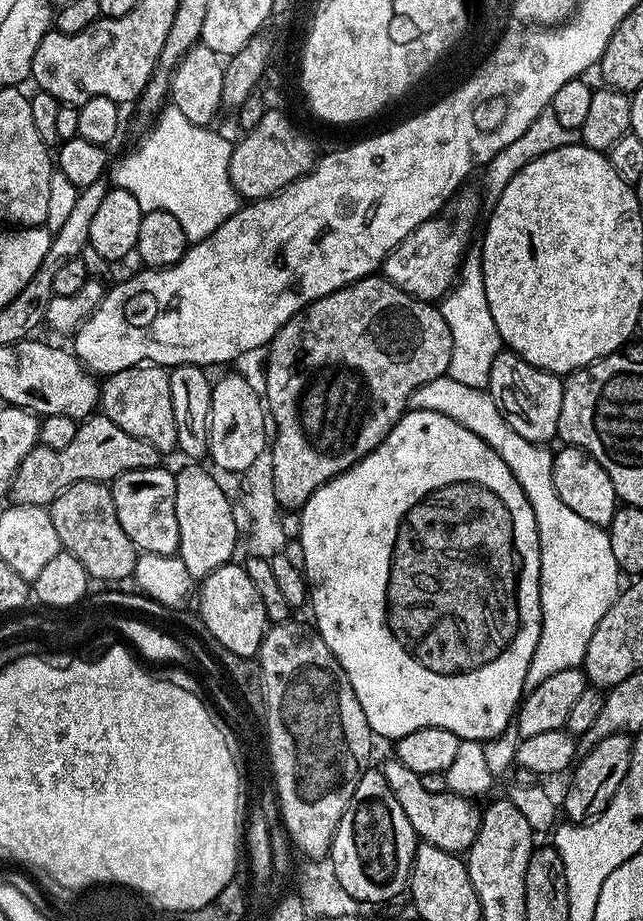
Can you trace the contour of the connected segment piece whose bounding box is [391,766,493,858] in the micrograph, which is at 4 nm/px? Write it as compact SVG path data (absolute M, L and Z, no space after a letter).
M399 766L393 767L391 773L394 790L398 790L398 798L402 798L402 806L406 806L406 814L410 814L410 822L414 822L414 830L418 830L421 841L433 852L467 857L478 842L478 834L482 834L482 822L490 810L493 797L486 796L482 790L453 787L433 790L426 786L426 778L421 773Z

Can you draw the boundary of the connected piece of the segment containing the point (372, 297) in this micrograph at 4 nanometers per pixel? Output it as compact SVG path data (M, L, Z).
M365 278L352 280L348 284L339 284L334 290L306 302L298 314L270 338L263 349L264 355L264 382L262 378L262 403L264 418L267 424L267 440L265 442L262 464L268 469L262 472L262 476L271 483L271 494L274 503L281 515L299 518L304 515L306 506L321 491L321 489L333 484L341 477L339 468L343 464L351 462L355 456L367 458L375 455L390 438L390 434L402 422L402 418L410 411L416 392L424 385L434 382L439 376L448 371L448 359L450 358L450 330L446 326L443 315L431 304L420 304L409 296L402 295L397 288L385 284L379 278Z

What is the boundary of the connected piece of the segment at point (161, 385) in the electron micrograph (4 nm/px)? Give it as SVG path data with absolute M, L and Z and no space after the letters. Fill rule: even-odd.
M137 362L113 369L105 379L104 407L107 417L139 441L149 442L159 457L179 453L176 411L170 395L171 371L155 362Z

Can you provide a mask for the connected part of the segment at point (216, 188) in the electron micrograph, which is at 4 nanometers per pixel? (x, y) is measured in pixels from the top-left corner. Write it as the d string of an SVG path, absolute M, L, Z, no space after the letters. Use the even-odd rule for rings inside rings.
M173 110L122 177L122 186L130 190L134 198L138 198L140 207L145 212L159 208L174 210L174 214L182 218L182 226L186 226L186 234L190 234L193 245L214 238L218 230L226 227L246 207L246 194L241 191L232 174L234 144L231 144L226 137L219 136L218 133L219 131L216 130L198 127L194 122L190 122L190 118L186 118L186 114Z

